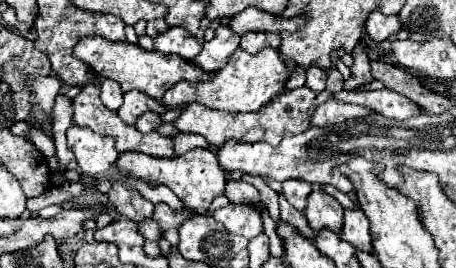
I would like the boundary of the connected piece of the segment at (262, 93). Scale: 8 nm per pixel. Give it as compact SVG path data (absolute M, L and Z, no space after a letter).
M237 49L229 59L229 63L213 73L213 79L197 81L197 83L179 81L163 95L161 101L169 109L183 107L187 103L201 103L205 107L219 111L233 111L233 113L257 111L277 95L285 93L287 77L289 77L287 65L275 49L263 49L257 55L249 55L243 49Z

